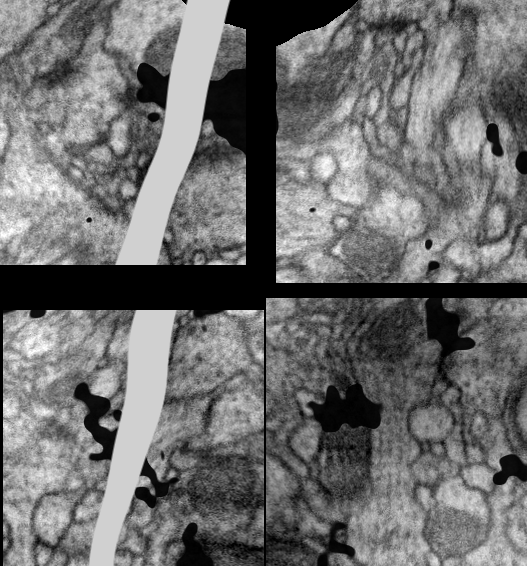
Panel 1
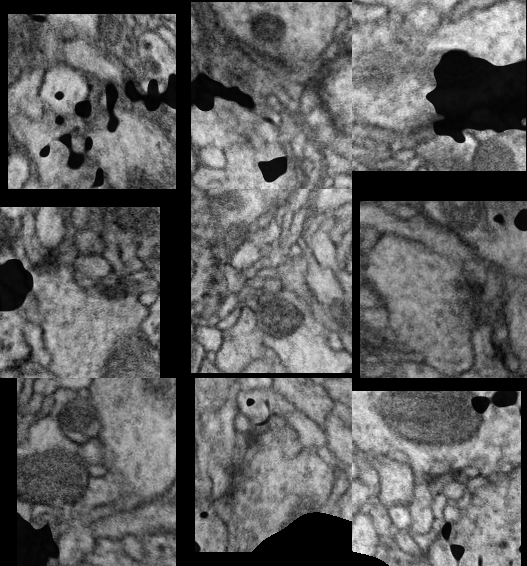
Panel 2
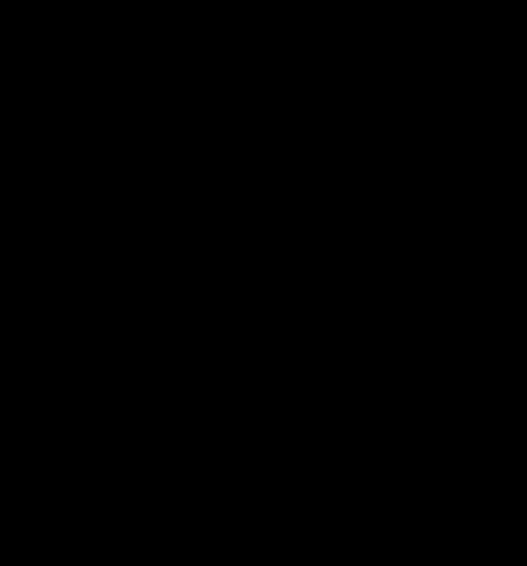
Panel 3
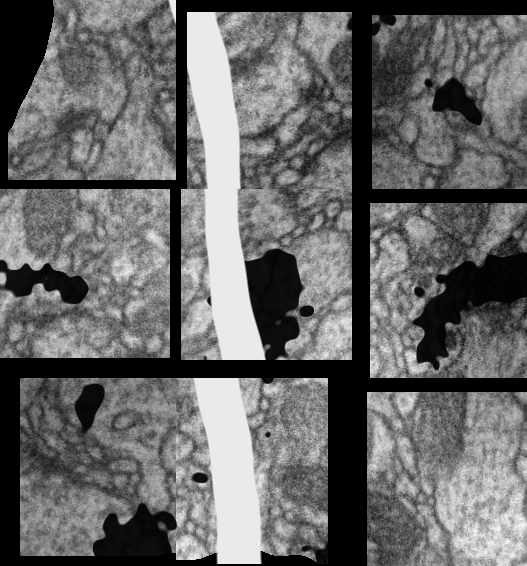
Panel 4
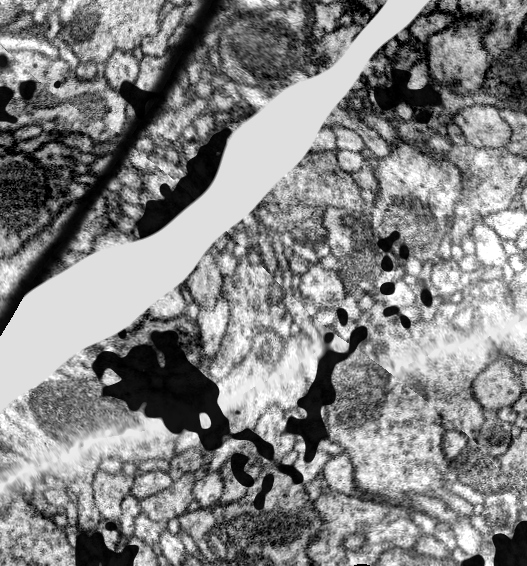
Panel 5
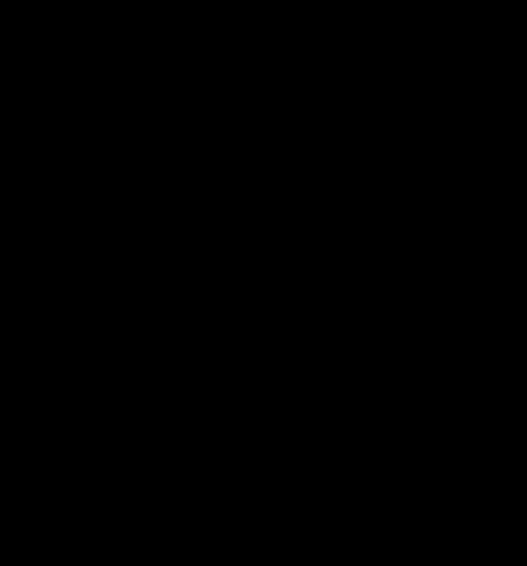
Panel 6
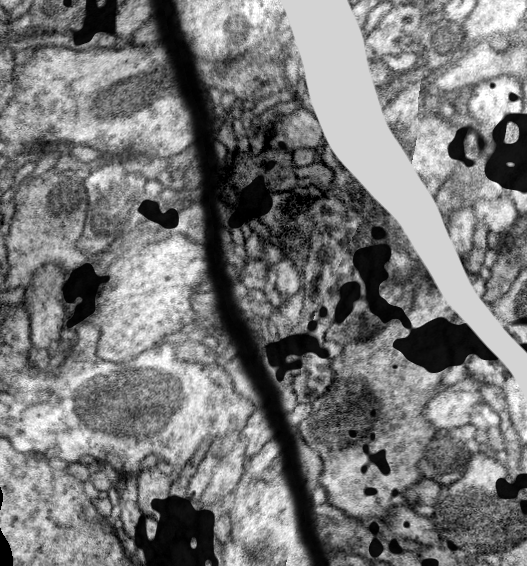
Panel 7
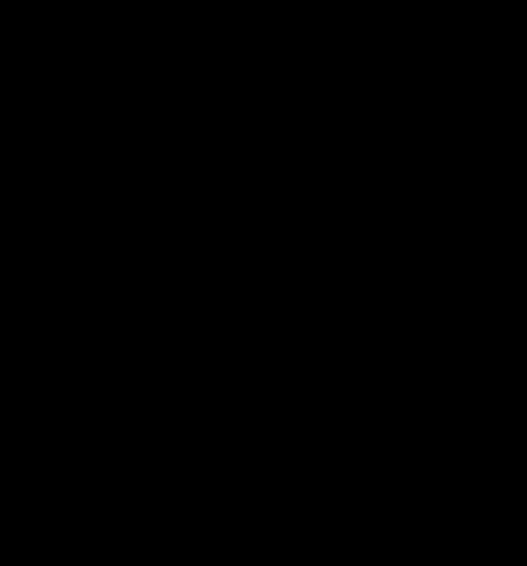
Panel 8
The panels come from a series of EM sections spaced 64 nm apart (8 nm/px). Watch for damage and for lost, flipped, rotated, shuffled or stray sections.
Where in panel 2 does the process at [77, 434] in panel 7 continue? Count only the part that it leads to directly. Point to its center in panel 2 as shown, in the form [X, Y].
[443, 424]

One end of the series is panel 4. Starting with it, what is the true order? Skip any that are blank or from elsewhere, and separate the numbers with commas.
4, 1, 5, 2, 7

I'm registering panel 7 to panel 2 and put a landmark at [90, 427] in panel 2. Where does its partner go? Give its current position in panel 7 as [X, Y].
[433, 468]

